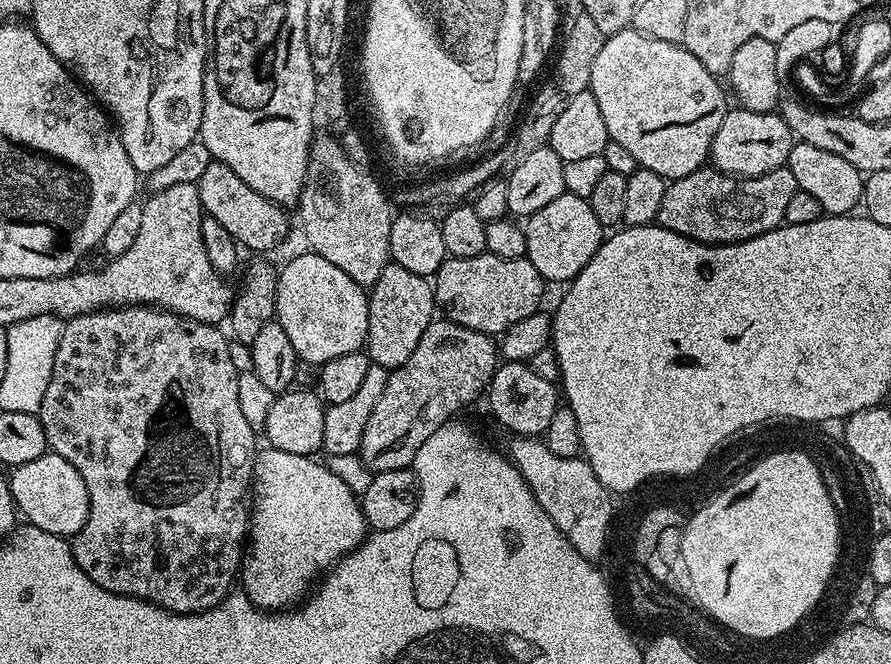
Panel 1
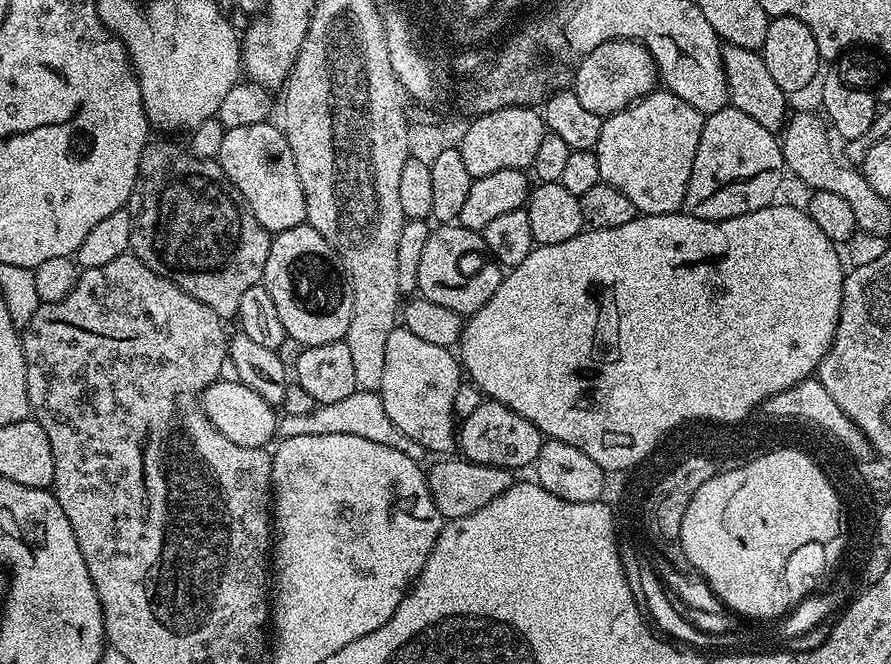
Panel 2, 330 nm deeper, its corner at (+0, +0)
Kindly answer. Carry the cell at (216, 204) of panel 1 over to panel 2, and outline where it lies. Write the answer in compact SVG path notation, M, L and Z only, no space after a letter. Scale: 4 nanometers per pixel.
M265 122L227 129L222 138L218 163L240 193L240 199L267 232L285 232L307 221L306 198L302 182L298 182L294 150L290 150L290 142L277 125L275 128L272 122Z

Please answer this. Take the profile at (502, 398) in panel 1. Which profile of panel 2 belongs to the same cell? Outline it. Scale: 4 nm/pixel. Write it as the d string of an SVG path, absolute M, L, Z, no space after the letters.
M487 398L481 402L478 410L474 410L474 414L470 414L470 418L460 420L458 424L459 455L470 462L491 468L531 469L545 439L534 422L522 418L522 414L514 414L510 406L502 406L502 402Z

